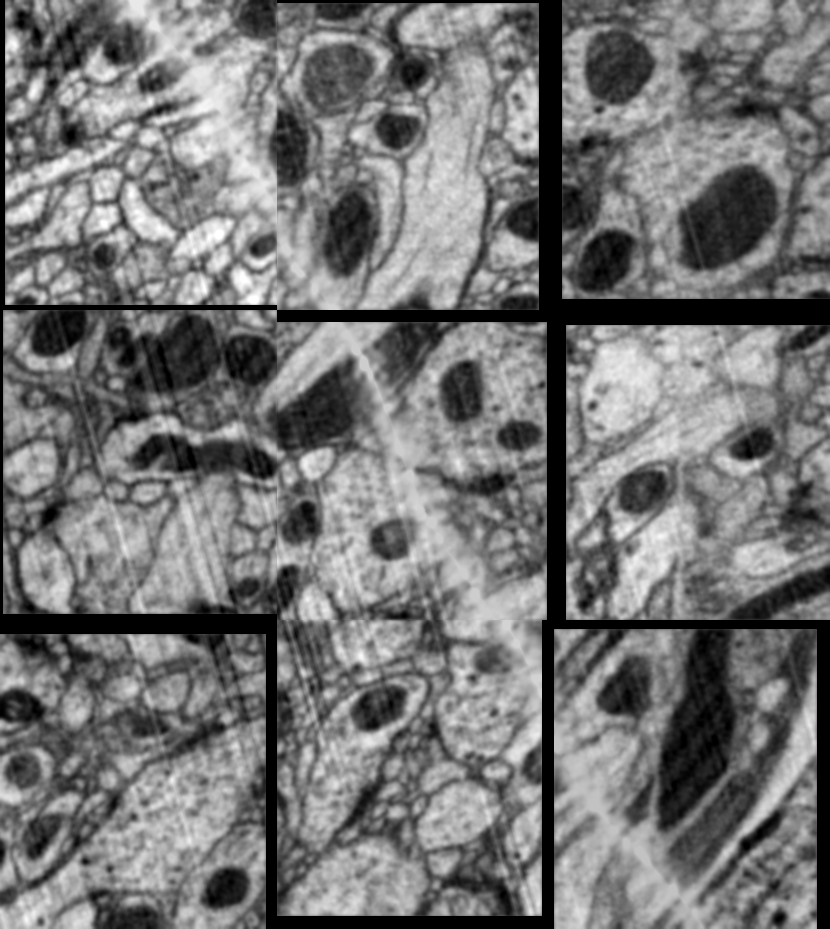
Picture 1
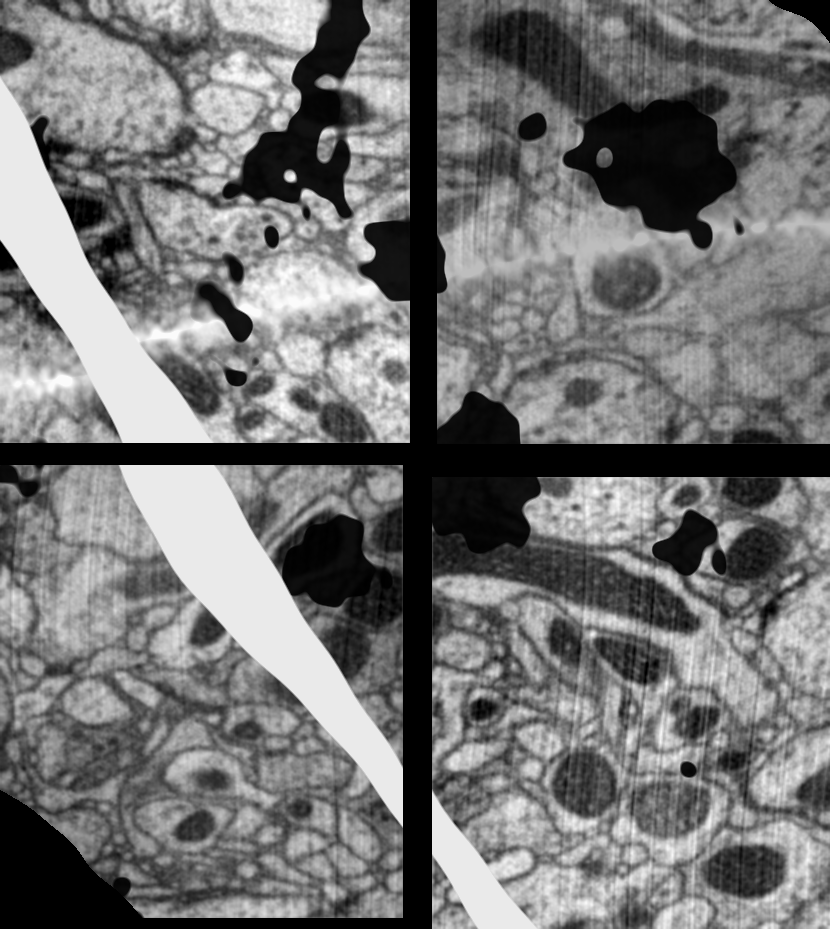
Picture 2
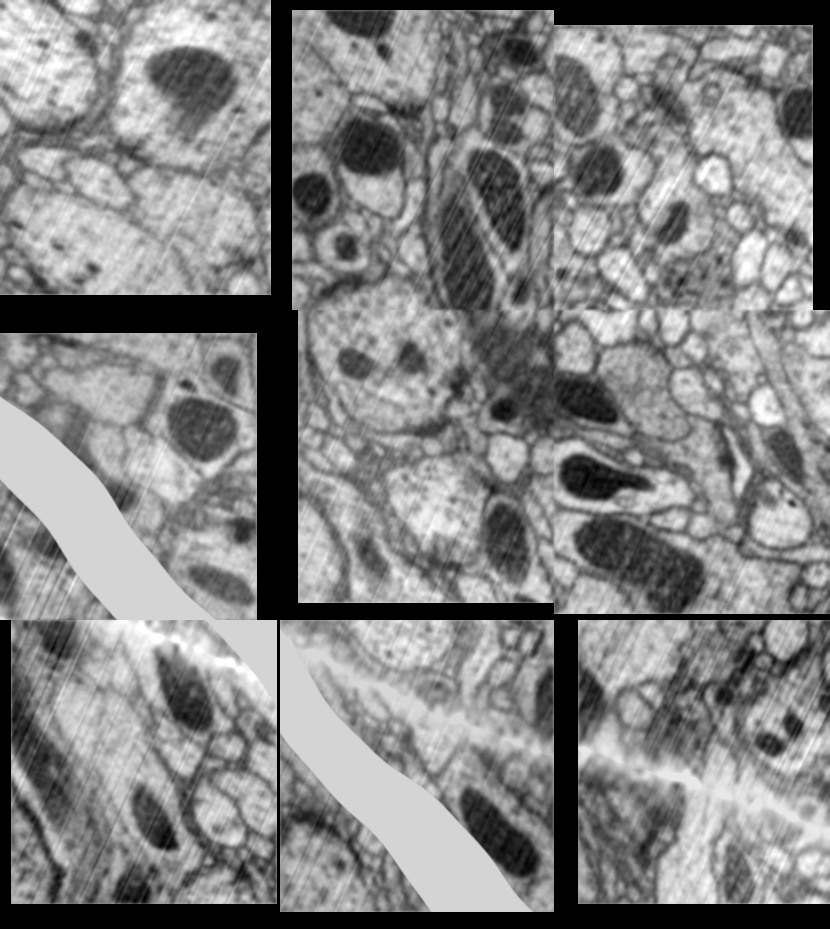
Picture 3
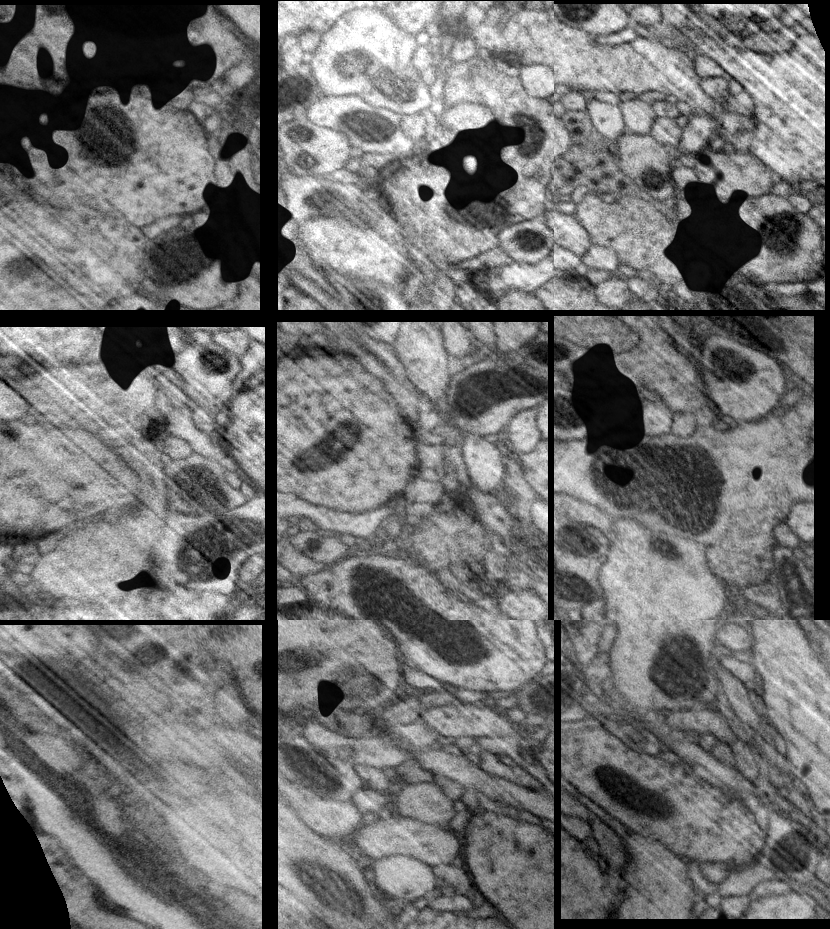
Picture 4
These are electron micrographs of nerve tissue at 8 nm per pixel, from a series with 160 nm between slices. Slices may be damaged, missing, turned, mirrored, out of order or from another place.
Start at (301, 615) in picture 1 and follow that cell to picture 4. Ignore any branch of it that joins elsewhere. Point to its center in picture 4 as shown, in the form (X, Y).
(525, 606)

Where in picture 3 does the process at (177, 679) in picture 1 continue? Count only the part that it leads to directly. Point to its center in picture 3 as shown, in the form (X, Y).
(633, 711)

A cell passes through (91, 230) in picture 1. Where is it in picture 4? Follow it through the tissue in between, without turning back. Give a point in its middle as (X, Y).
(700, 131)

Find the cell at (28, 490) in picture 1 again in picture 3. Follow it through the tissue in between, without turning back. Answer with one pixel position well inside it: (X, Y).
(780, 520)

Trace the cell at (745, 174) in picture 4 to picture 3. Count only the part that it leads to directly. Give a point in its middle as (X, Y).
(829, 338)

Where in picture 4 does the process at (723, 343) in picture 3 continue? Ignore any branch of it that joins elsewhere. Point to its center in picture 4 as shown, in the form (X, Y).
(644, 237)

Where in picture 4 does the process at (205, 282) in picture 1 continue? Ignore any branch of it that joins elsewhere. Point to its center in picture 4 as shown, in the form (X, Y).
(566, 229)

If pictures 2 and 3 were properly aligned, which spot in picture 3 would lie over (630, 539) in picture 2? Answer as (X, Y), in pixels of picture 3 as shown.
(417, 276)

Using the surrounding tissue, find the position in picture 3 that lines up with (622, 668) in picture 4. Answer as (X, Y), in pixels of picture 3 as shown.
(501, 708)

